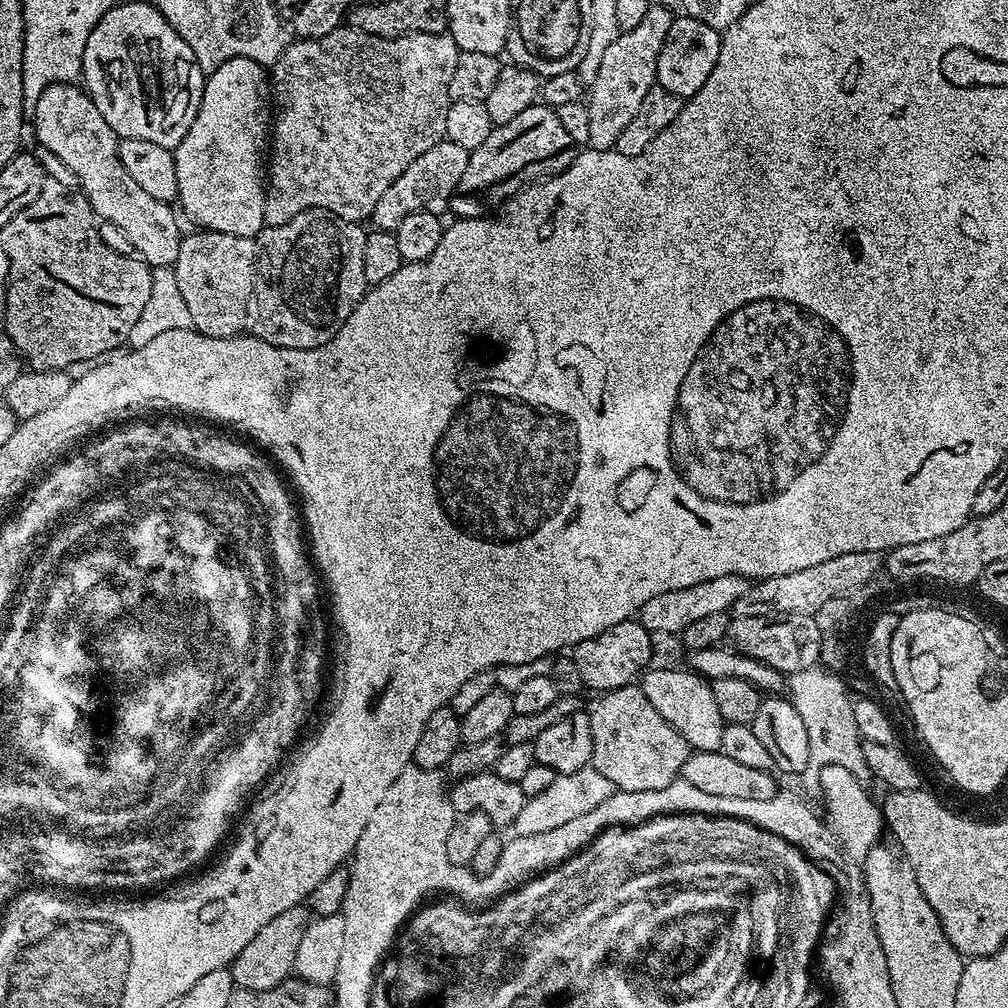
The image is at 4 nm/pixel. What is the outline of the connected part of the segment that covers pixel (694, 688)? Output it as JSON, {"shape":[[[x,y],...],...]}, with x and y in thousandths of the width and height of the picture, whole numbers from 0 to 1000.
{"shape":[[[675,661],[667,664],[644,662],[633,682],[639,686],[641,692],[645,692],[645,700],[649,700],[649,704],[653,704],[653,708],[657,708],[657,712],[661,712],[661,716],[665,716],[677,732],[681,732],[684,743],[712,746],[719,716],[716,708],[712,708],[712,696],[708,696],[705,678],[686,665],[678,667],[677,664]]]}

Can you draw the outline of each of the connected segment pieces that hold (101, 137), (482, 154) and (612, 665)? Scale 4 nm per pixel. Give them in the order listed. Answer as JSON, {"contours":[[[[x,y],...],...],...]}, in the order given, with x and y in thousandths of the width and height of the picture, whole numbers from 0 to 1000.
{"contours":[[[[74,82],[69,83],[48,83],[30,107],[30,127],[36,130],[35,142],[51,153],[60,157],[72,171],[78,189],[89,200],[91,209],[95,211],[100,219],[112,222],[125,237],[131,241],[130,249],[139,257],[145,259],[151,266],[165,266],[174,263],[177,256],[177,248],[181,237],[179,222],[175,219],[175,214],[171,211],[170,201],[149,196],[129,173],[125,173],[125,165],[121,165],[119,160],[119,145],[117,136],[112,131],[111,126],[97,113],[97,102],[82,86]]],[[[533,101],[518,109],[518,113],[513,113],[507,121],[491,124],[486,137],[464,152],[462,170],[458,172],[458,181],[454,181],[452,190],[456,194],[476,194],[472,202],[485,210],[495,207],[496,192],[504,188],[502,179],[508,171],[536,171],[541,177],[553,175],[567,163],[572,150],[573,144],[558,126],[558,121],[554,121],[552,108]]],[[[634,614],[618,615],[613,621],[605,621],[605,625],[597,625],[597,629],[589,629],[589,633],[581,633],[581,637],[566,644],[565,650],[577,669],[580,684],[592,683],[595,688],[607,687],[628,678],[646,660],[646,629],[635,620]]]]}

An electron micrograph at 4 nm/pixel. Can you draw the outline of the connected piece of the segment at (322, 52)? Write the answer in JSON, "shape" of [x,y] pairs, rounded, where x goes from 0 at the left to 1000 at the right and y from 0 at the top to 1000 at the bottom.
{"shape":[[[338,26],[311,40],[298,38],[287,43],[268,67],[272,118],[268,123],[268,162],[264,167],[263,223],[288,220],[305,206],[330,210],[340,218],[364,219],[391,177],[415,153],[423,153],[427,145],[441,138],[446,77],[450,77],[456,54],[443,32],[368,36]]]}

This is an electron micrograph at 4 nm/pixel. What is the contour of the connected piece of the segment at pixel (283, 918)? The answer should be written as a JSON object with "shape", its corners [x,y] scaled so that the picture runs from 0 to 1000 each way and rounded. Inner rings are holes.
{"shape":[[[305,898],[290,899],[260,919],[228,957],[232,975],[240,981],[262,983],[280,976],[293,961],[298,934],[308,914]]]}

